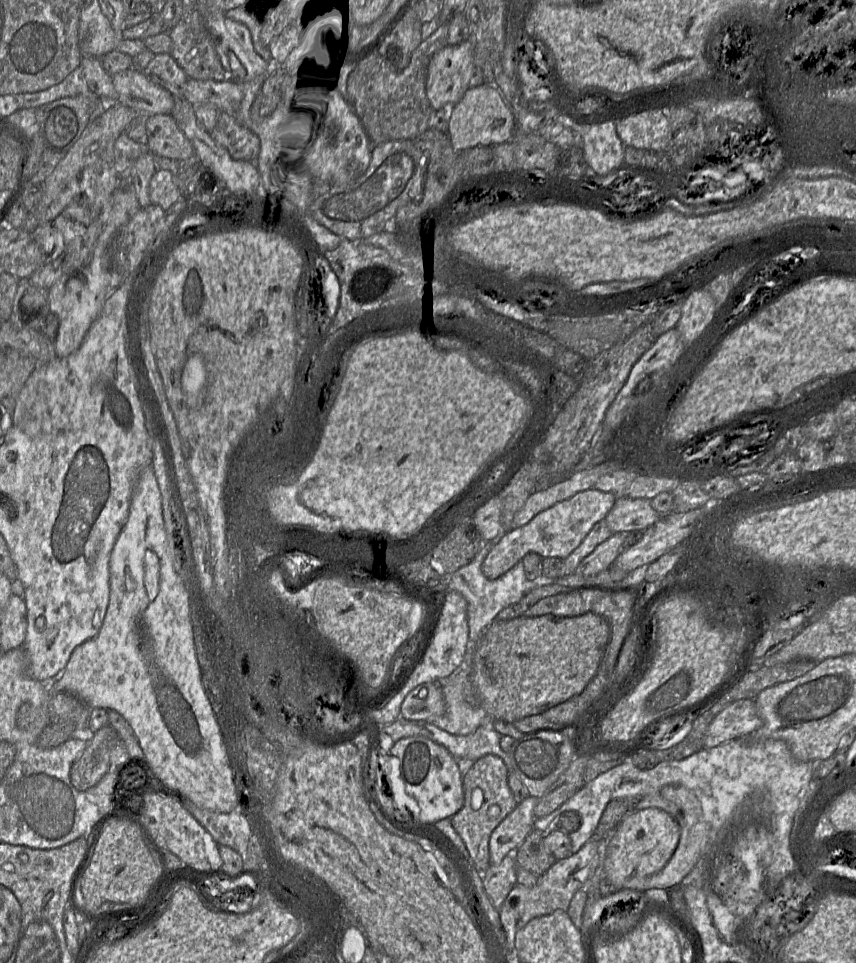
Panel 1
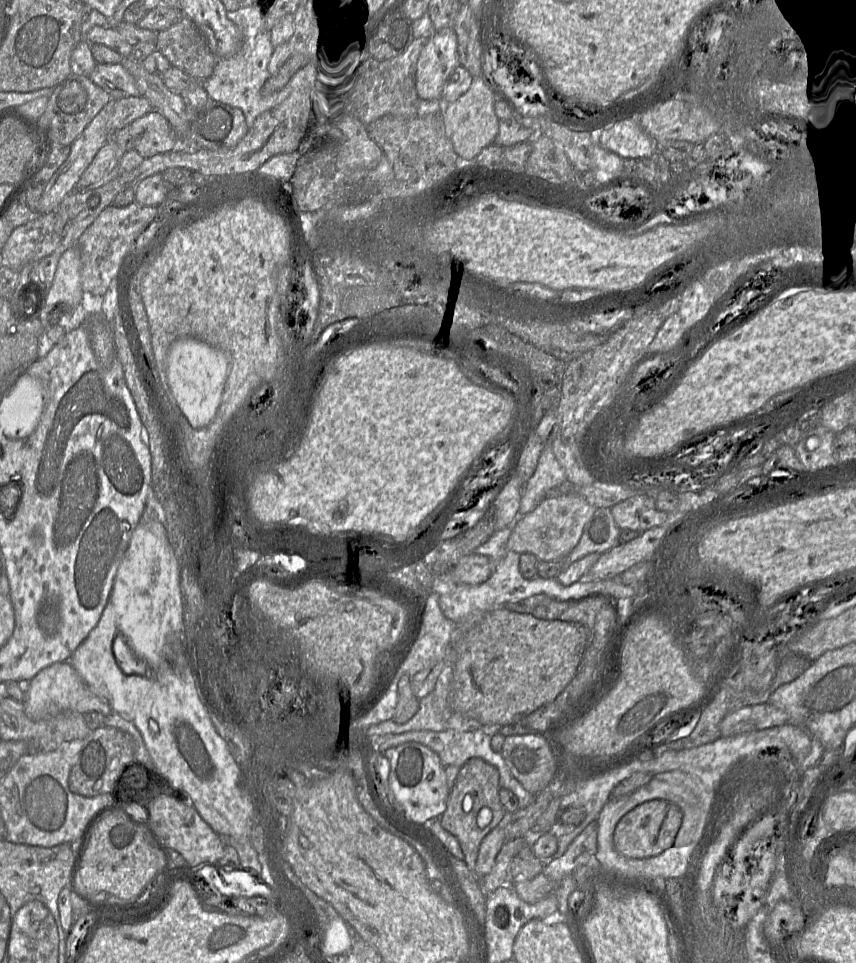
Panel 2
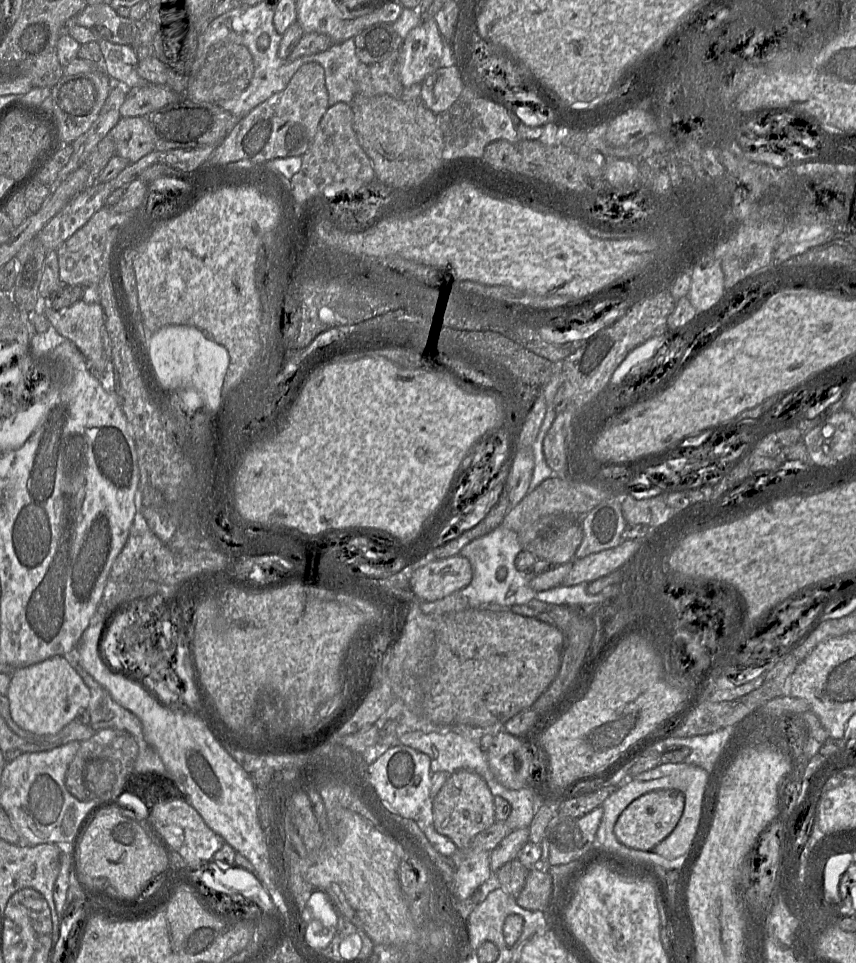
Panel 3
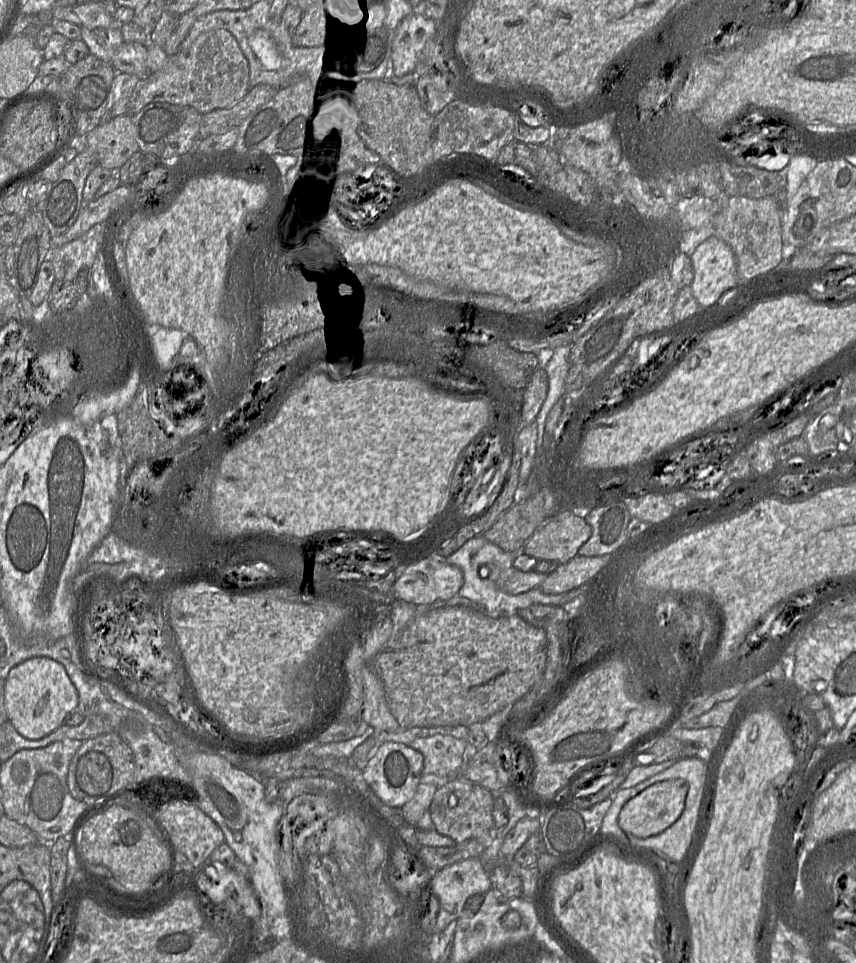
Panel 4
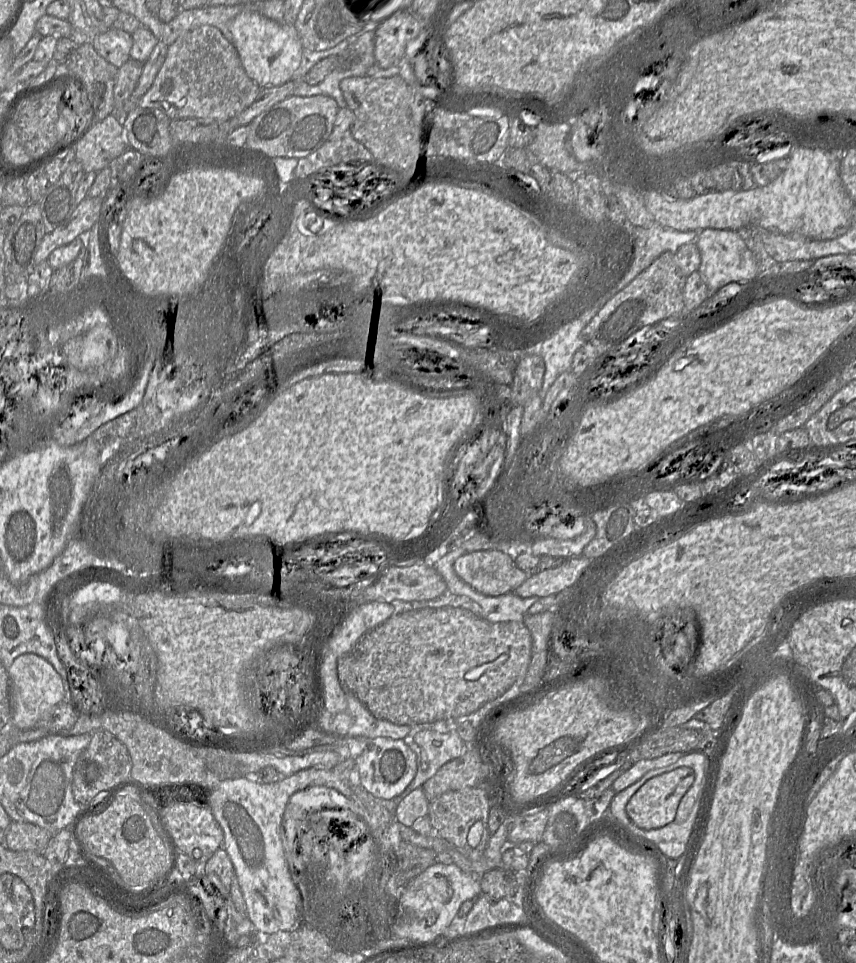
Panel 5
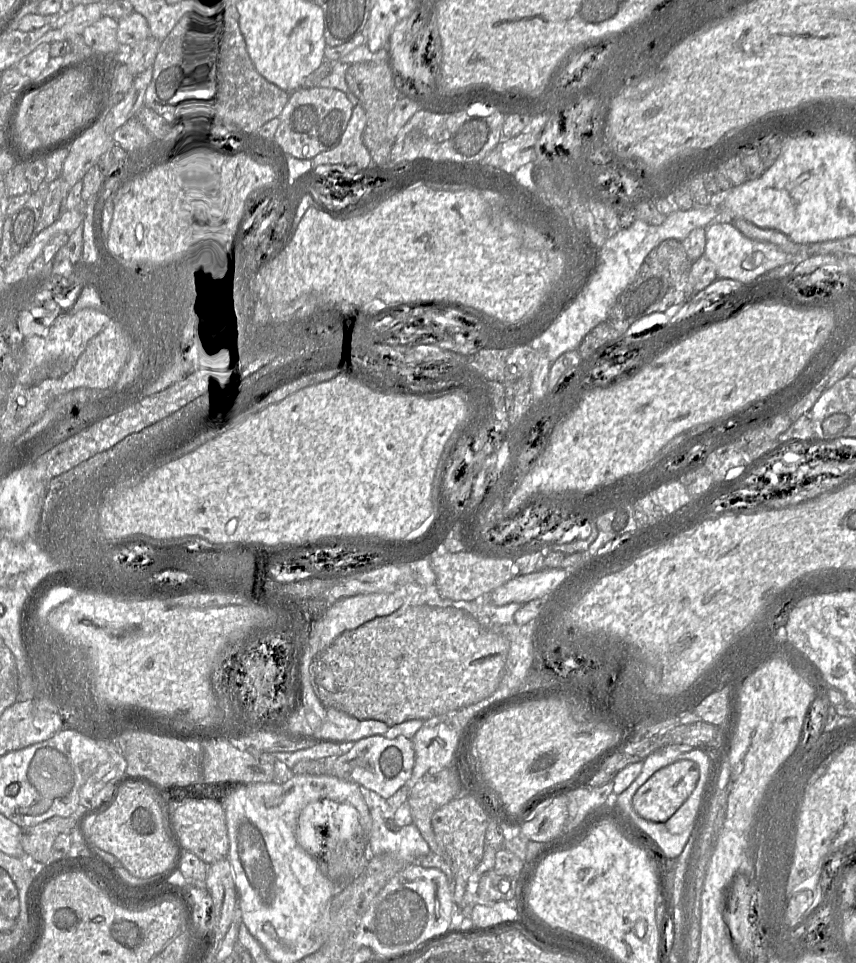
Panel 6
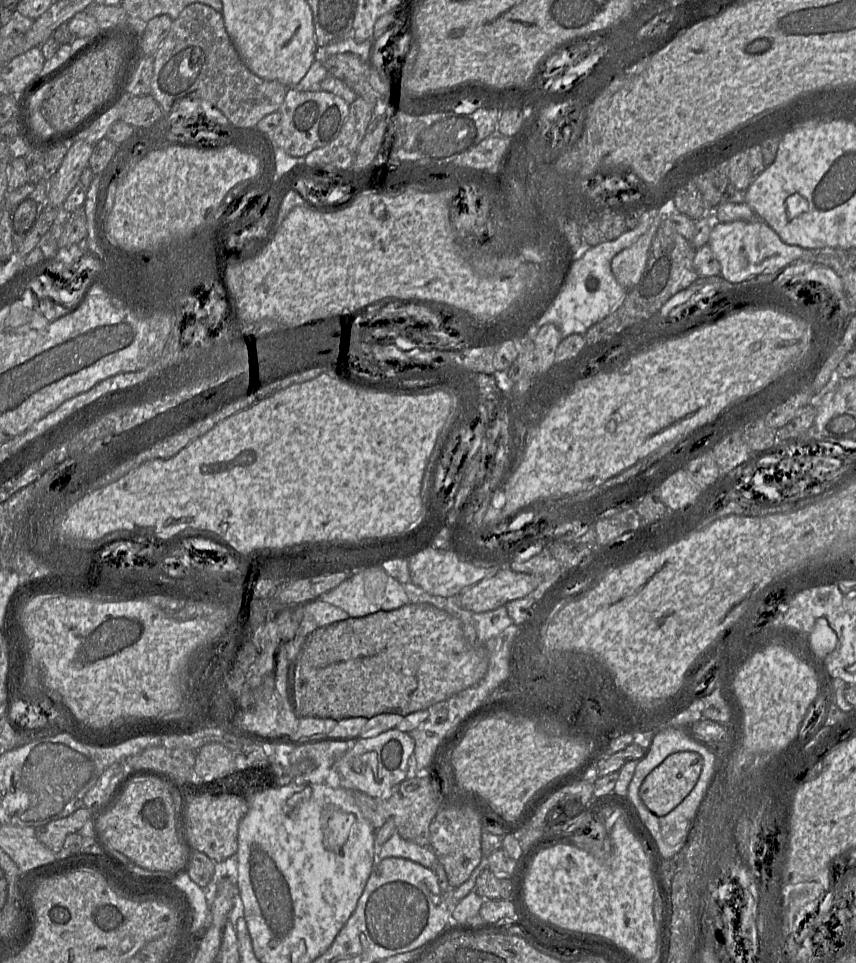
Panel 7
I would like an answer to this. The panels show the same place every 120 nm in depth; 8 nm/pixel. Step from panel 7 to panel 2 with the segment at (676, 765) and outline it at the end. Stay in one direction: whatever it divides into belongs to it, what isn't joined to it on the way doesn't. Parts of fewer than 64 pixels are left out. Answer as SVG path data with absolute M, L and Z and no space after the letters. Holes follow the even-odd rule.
M653 799L643 802L627 812L616 824L613 834L615 849L628 858L656 856L673 846L682 817L681 809L667 800Z

